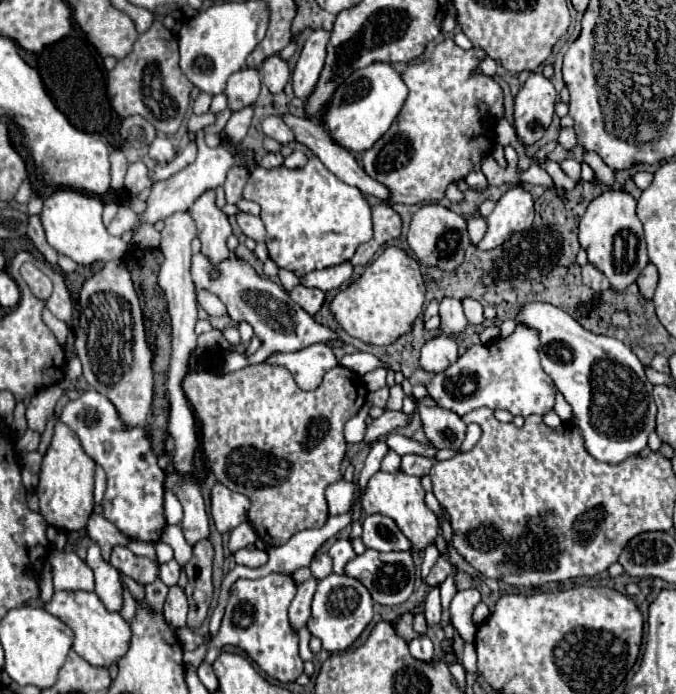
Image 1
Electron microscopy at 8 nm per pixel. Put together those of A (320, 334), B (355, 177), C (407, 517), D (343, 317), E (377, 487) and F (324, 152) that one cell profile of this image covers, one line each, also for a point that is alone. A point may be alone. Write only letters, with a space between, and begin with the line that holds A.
A
B F
C E
D

